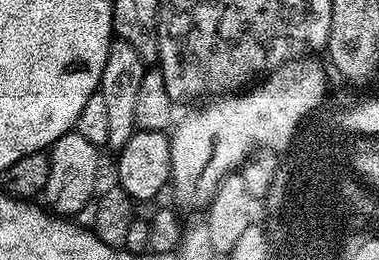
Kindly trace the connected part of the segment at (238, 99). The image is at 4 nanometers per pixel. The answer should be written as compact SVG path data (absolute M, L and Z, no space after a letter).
M299 59L297 61L290 62L290 64L288 64L288 65L283 65L281 69L279 69L279 70L271 73L271 74L269 74L269 76L267 76L265 78L265 80L263 80L261 83L255 84L253 87L247 88L245 91L239 91L239 92L237 92L237 93L235 93L233 95L223 95L223 96L221 96L221 97L219 97L217 99L211 100L209 103L203 104L201 107L198 107L198 108L202 108L203 107L203 109L198 109L198 110L195 111L195 113L188 114L187 117L184 118L182 122L180 122L181 120L179 120L177 122L177 124L175 124L173 126L172 132L169 134L170 150L172 151L172 167L170 168L170 185L172 186L172 190L174 189L175 195L178 196L179 199L182 200L183 203L186 204L188 208L190 208L190 209L198 209L198 211L205 210L206 206L209 205L211 199L214 197L214 192L217 191L219 183L221 181L223 181L223 179L226 176L228 176L228 174L230 174L234 170L239 169L243 165L245 165L246 162L249 161L250 158L253 157L255 153L257 153L259 151L282 151L282 150L285 150L287 148L287 146L289 146L291 144L291 142L294 141L295 136L296 136L296 134L298 133L298 131L300 129L300 126L303 124L303 122L305 122L307 120L307 118L310 117L310 115L309 115L310 109L316 108L317 105L320 104L321 101L324 100L325 97L326 97L326 73L325 73L324 70L322 70L322 65L321 65L320 62L318 62L318 61L310 61L310 60L314 60L314 59L306 59L306 60Z

